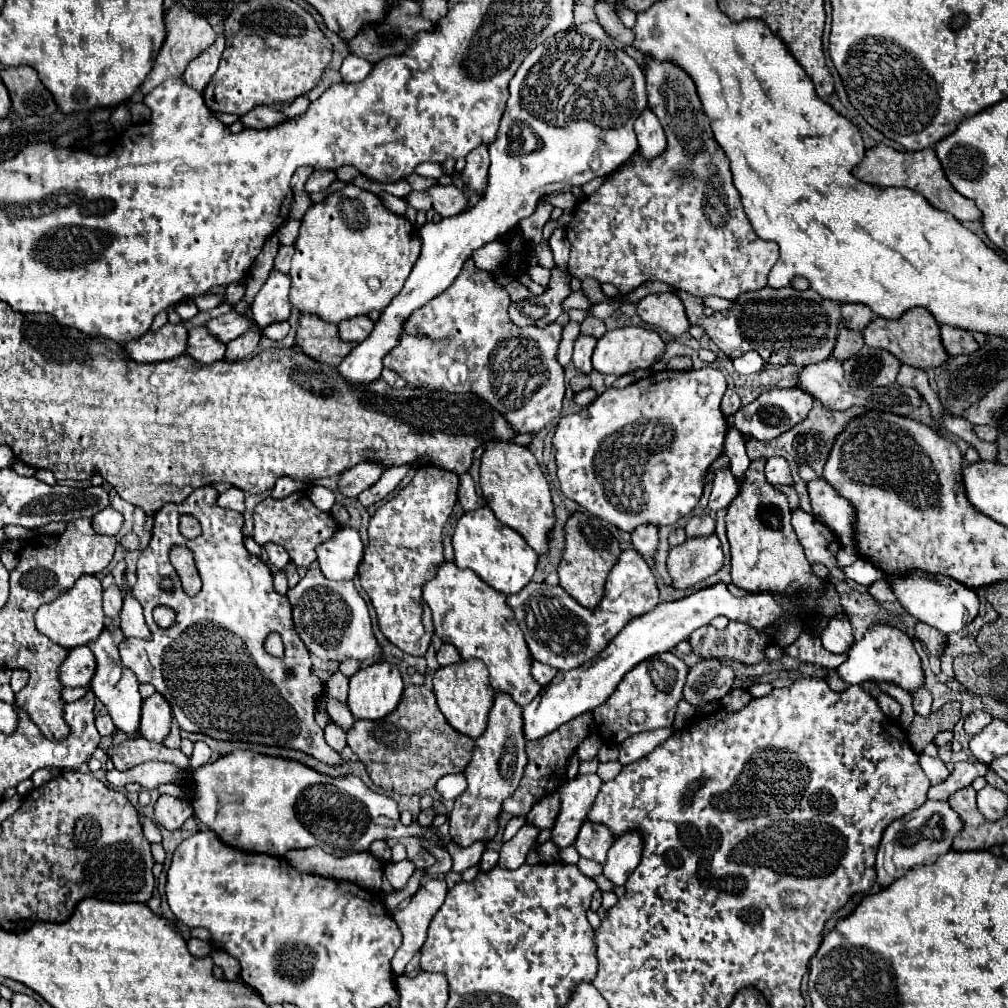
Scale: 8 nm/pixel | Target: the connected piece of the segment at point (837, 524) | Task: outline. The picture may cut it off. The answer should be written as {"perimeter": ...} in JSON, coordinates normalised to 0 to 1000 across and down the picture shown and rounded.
{"perimeter":[[[810,474],[802,478],[802,488],[806,496],[806,510],[817,518],[823,526],[827,526],[829,534],[835,542],[843,542],[849,546],[849,506],[847,502],[835,494],[817,474]]]}

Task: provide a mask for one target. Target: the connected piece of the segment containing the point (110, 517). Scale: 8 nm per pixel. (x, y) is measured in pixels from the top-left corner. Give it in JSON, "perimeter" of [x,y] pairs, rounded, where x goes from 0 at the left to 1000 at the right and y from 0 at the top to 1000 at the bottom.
{"perimeter":[[[109,502],[91,512],[91,524],[93,524],[97,530],[105,530],[105,532],[113,532],[113,530],[119,526],[121,518],[123,518],[121,510],[117,510],[117,508],[115,508],[113,504],[109,504]]]}

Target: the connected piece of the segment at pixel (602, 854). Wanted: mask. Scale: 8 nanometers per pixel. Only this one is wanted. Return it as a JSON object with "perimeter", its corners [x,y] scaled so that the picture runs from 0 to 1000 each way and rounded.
{"perimeter":[[[581,813],[573,825],[573,831],[569,835],[573,847],[583,853],[591,853],[595,857],[601,855],[601,847],[605,839],[609,837],[609,827],[601,817],[591,817],[587,813]]]}

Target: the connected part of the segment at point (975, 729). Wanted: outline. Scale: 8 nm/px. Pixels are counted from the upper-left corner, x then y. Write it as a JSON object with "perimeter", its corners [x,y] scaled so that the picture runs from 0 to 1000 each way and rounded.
{"perimeter":[[[964,706],[956,714],[956,724],[964,730],[964,728],[970,728],[974,722],[978,722],[982,716],[984,716],[984,710],[980,706]]]}

